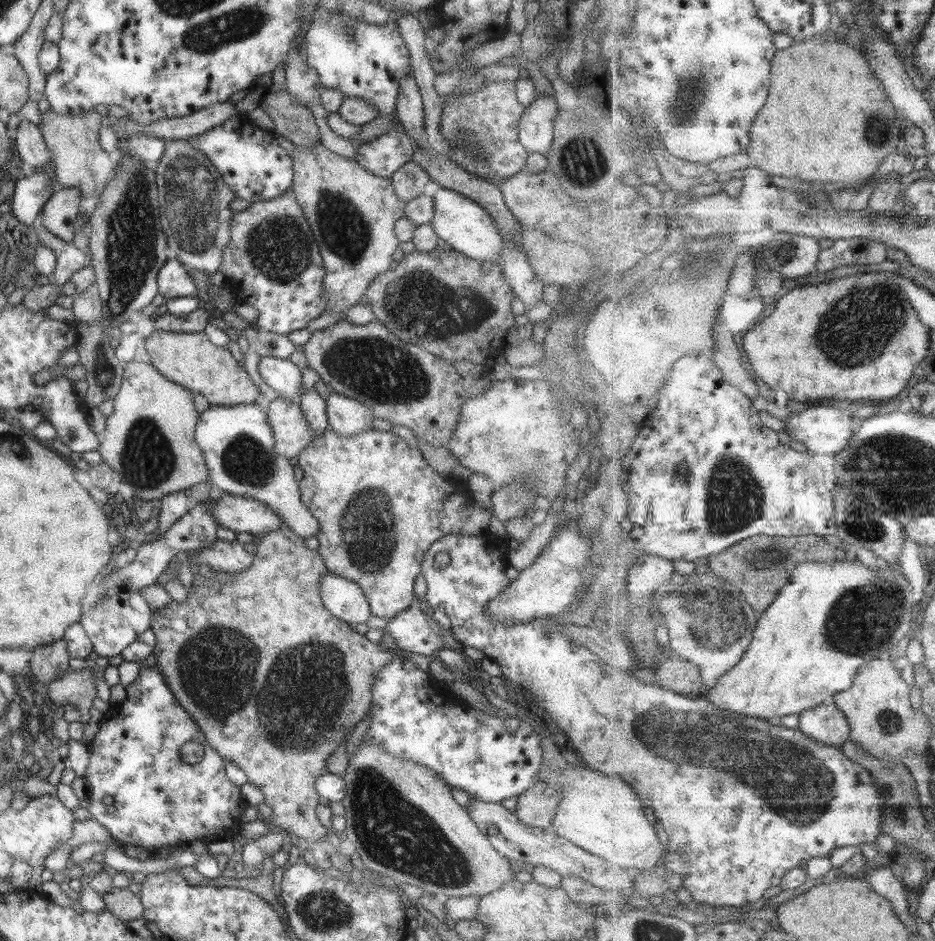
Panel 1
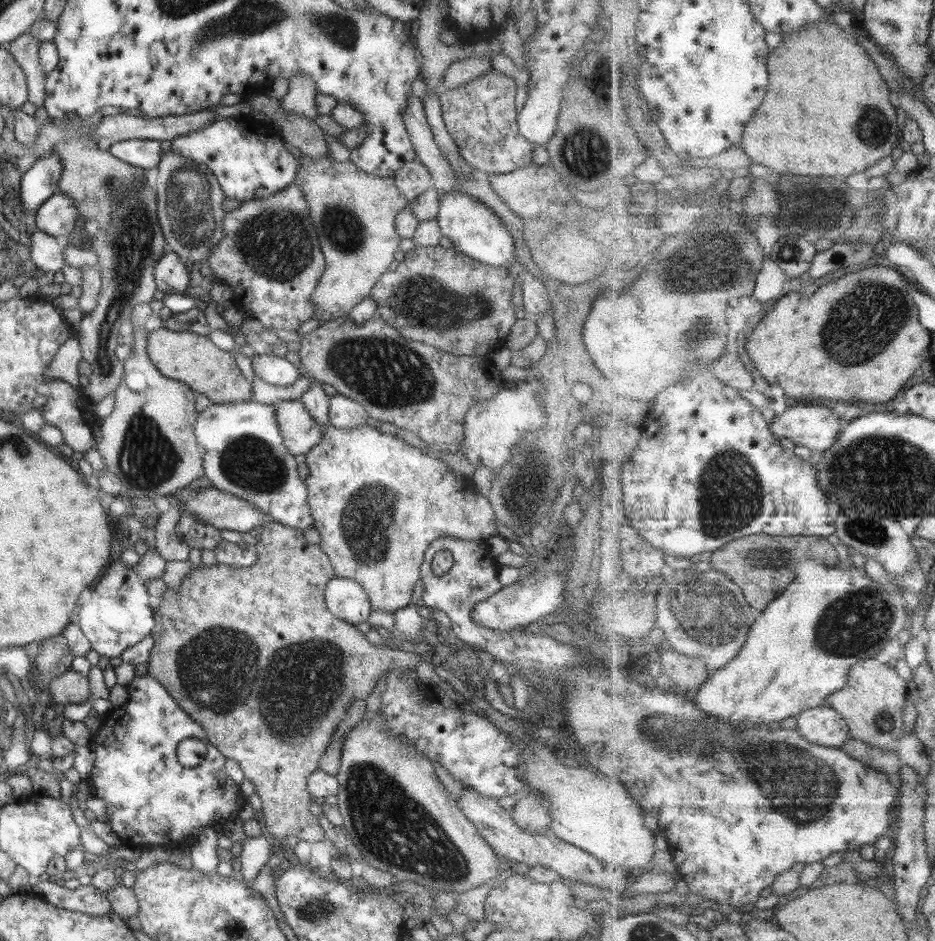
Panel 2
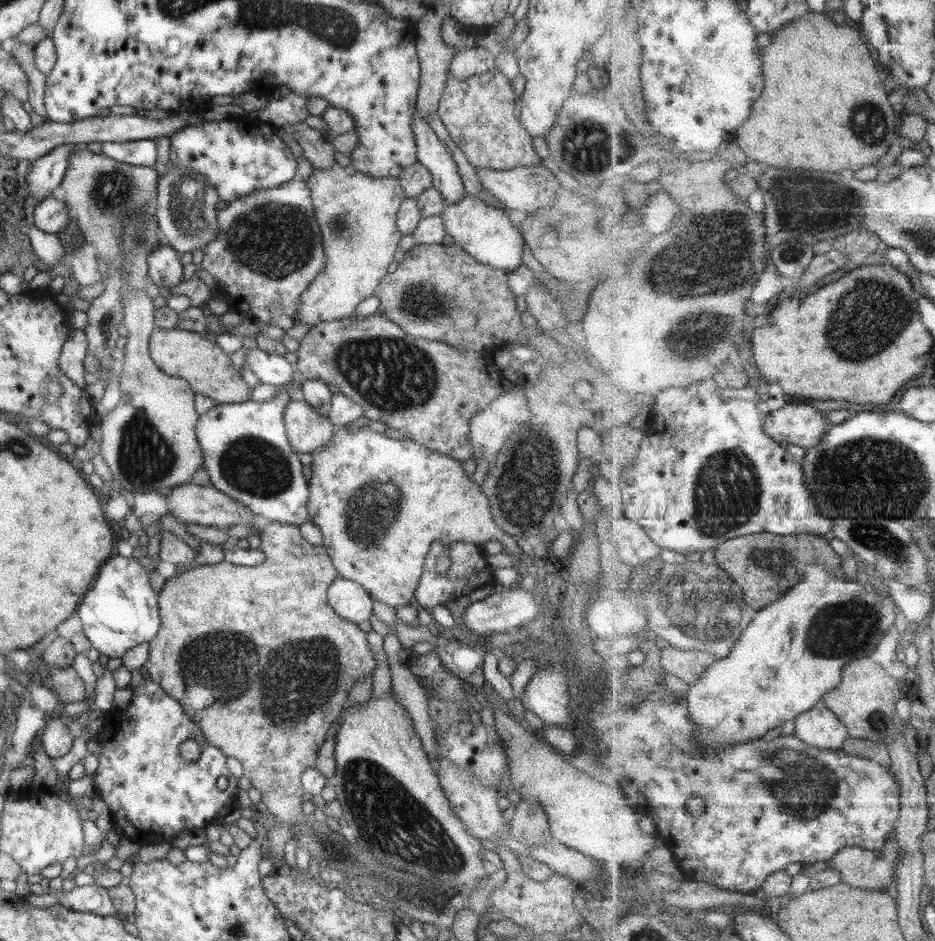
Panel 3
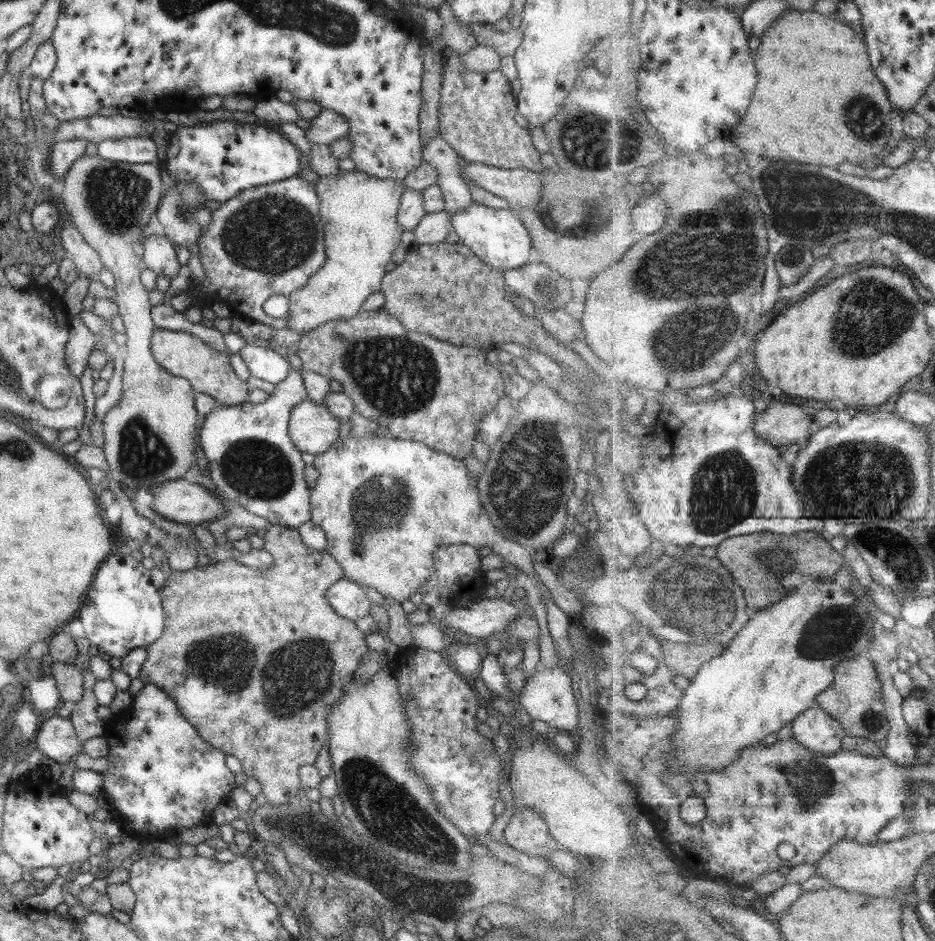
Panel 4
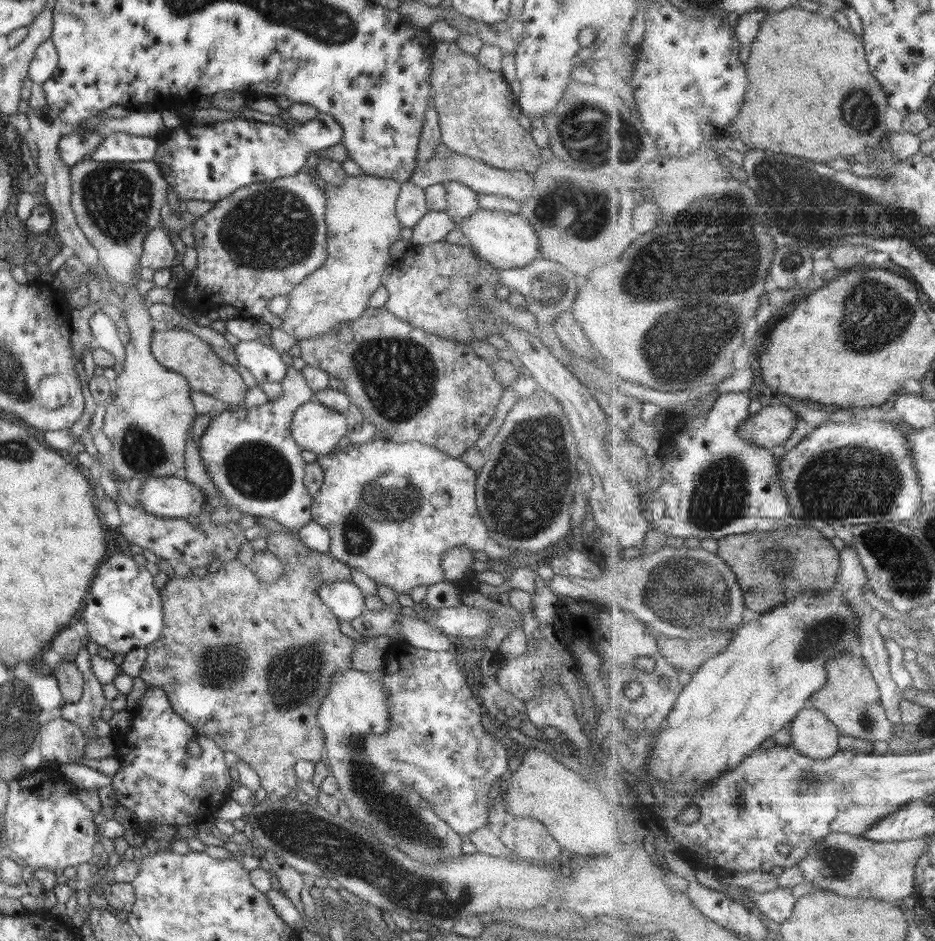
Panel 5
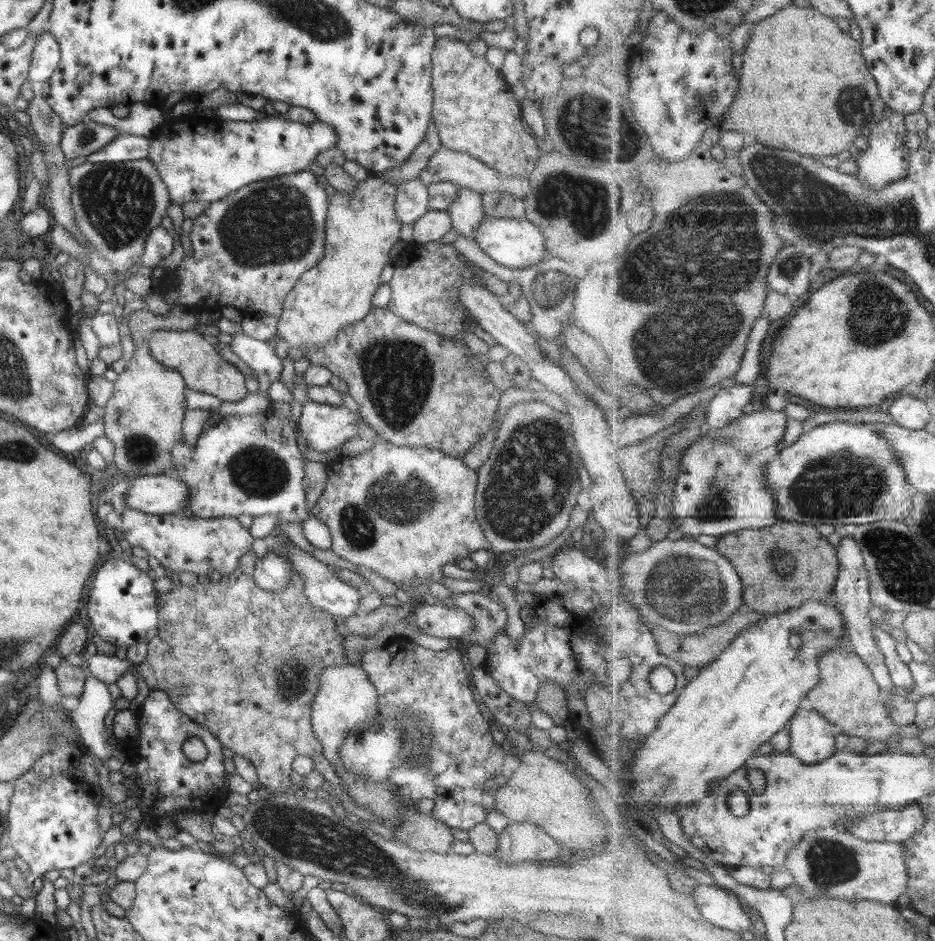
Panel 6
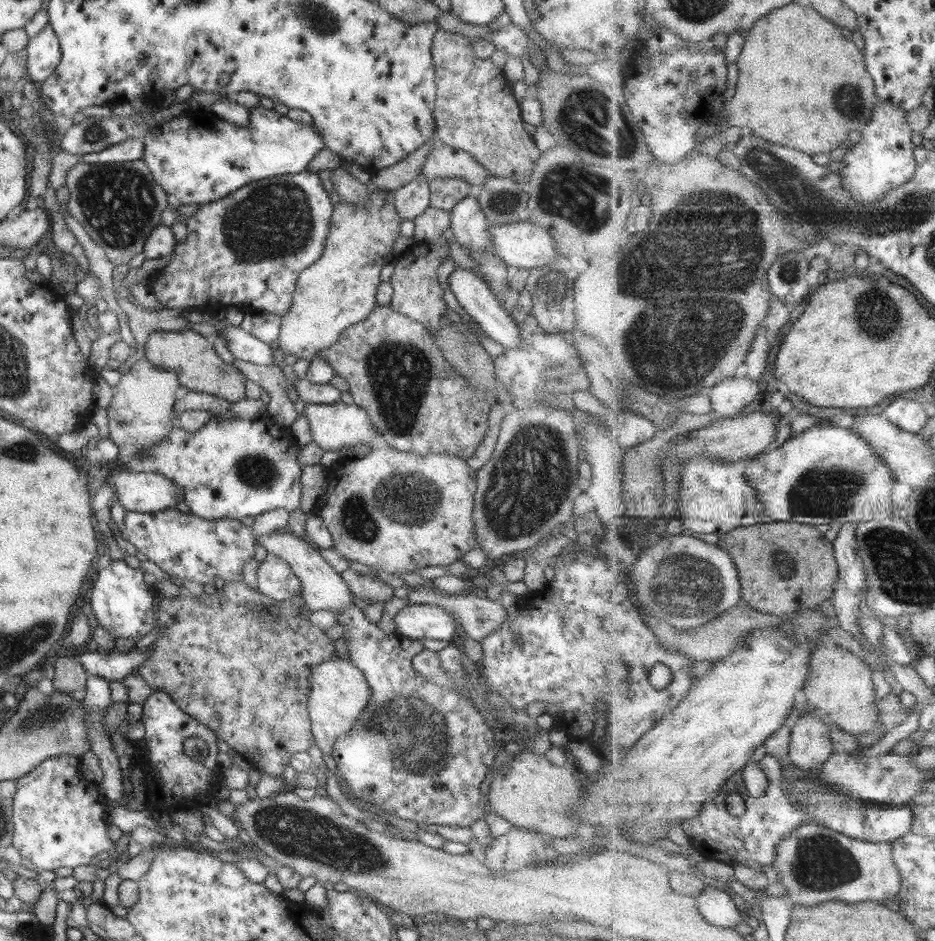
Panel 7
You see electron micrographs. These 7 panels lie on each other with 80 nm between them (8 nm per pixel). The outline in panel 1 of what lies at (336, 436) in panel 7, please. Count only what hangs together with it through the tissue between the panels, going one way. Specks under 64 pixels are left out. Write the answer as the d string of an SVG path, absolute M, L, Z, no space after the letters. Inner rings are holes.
M275 398L264 409L275 441L274 450L285 458L293 458L314 439L300 409L298 400Z

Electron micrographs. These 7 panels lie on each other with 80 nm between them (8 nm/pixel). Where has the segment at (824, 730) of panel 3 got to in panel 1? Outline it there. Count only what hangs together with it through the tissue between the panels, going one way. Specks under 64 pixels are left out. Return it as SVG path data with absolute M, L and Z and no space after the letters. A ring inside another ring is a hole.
M831 701L804 711L800 715L800 729L811 739L833 746L842 746L851 737L847 716Z

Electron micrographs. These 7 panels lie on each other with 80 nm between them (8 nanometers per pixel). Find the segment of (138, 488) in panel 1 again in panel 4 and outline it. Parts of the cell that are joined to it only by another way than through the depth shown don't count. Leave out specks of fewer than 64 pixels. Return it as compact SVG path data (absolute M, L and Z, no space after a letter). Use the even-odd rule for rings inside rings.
M97 155L75 159L62 178L61 195L62 208L68 213L70 222L84 241L95 250L99 256L102 268L109 271L114 278L114 296L116 312L122 318L127 337L122 349L124 363L121 375L120 400L111 407L102 419L101 432L104 438L101 446L103 458L108 464L109 473L127 492L137 488L149 491L155 484L165 484L173 479L187 478L190 464L195 460L192 453L195 423L200 417L194 407L194 390L189 382L179 375L175 376L163 370L155 362L150 351L150 339L155 331L150 317L148 291L139 283L139 274L144 268L141 246L136 246L139 237L150 236L156 229L153 214L157 211L159 200L163 195L159 168L154 163L131 164L126 162L111 162Z

